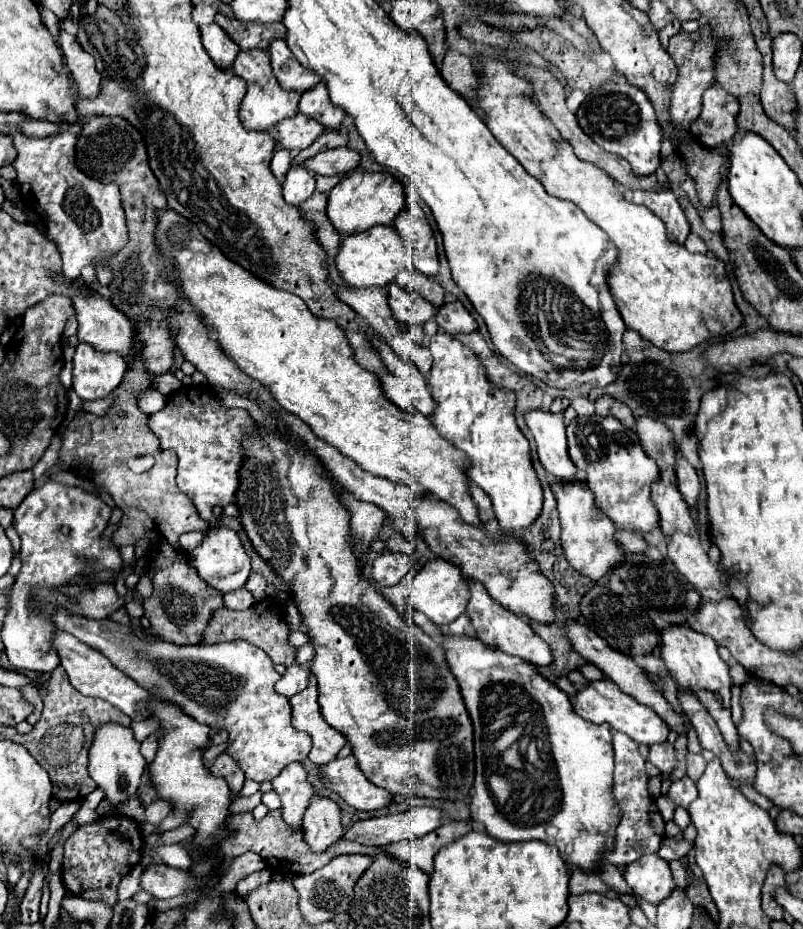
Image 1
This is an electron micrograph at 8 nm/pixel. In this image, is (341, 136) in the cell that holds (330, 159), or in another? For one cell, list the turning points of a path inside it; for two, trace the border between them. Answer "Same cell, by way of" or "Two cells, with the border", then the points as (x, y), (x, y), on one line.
Two cells, with the border (302, 164), (305, 160), (308, 160), (309, 158), (316, 156), (319, 152), (324, 152), (325, 150), (332, 150), (333, 148), (347, 146)

